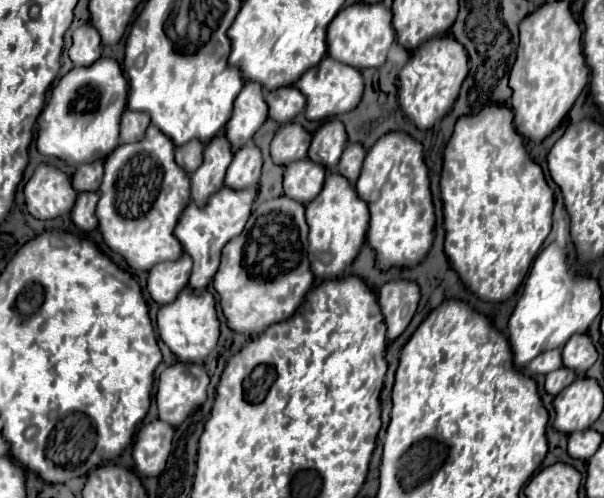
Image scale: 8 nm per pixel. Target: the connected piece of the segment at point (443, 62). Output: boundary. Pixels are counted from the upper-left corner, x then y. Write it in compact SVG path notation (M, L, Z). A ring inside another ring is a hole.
M445 36L435 38L433 42L425 42L425 46L417 50L417 54L411 54L409 62L399 72L401 110L409 116L409 120L417 128L421 130L433 128L439 120L443 120L451 112L467 74L469 74L469 56L457 40Z

